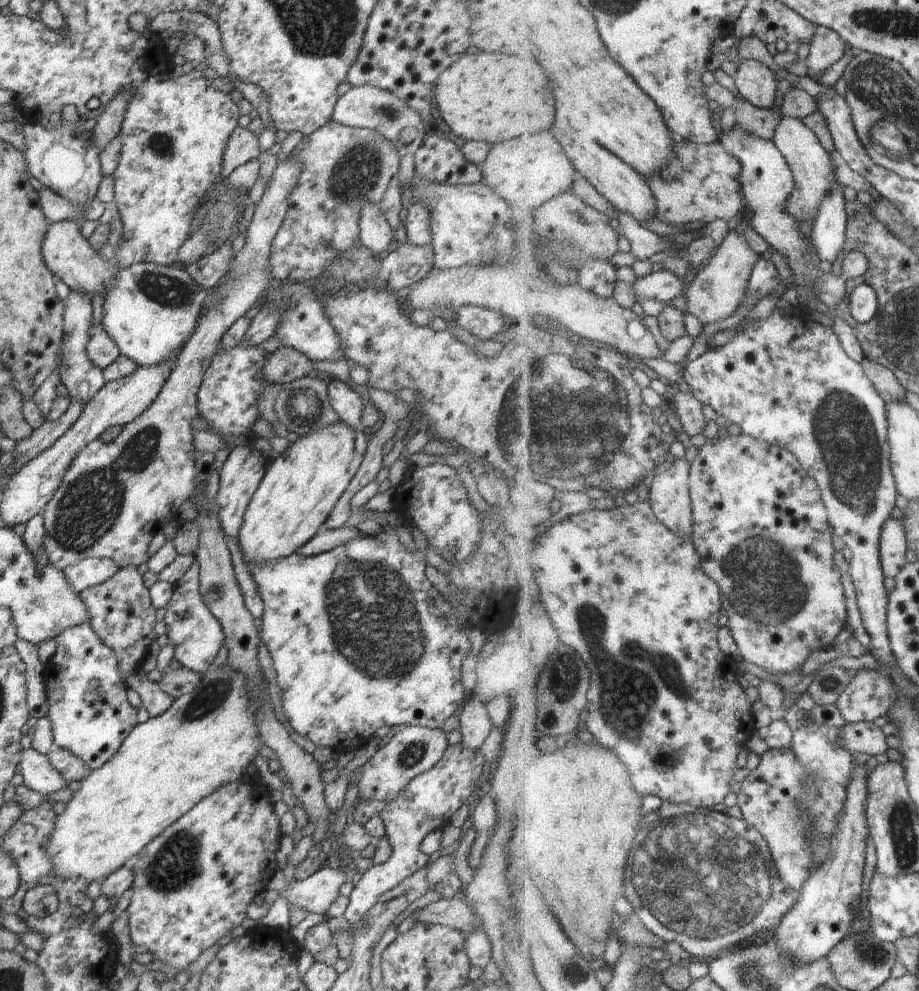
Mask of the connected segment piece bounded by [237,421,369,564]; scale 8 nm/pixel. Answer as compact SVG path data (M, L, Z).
M340 421L318 432L309 433L308 436L302 436L284 454L274 455L266 467L260 486L248 504L242 527L238 532L237 541L245 561L250 564L264 564L288 558L306 542L310 542L320 532L336 502L350 485L354 474L358 472L368 442L364 432L352 430L350 426Z

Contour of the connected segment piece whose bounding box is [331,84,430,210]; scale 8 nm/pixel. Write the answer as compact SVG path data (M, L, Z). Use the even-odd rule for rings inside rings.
M366 84L360 87L352 87L346 94L338 98L331 120L350 128L376 130L379 134L382 134L382 137L394 144L394 148L400 158L398 180L402 206L407 210L410 209L414 205L410 190L412 190L412 180L414 180L415 176L415 153L422 145L426 134L430 131L425 124L422 124L420 116L414 110L410 110L400 98L390 94L388 90L382 90L378 86Z

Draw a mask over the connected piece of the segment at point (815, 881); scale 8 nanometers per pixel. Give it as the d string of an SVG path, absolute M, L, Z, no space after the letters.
M863 761L856 768L848 788L848 802L840 814L840 824L832 840L832 856L828 862L813 874L806 882L798 898L798 904L784 916L782 926L778 928L778 942L794 954L800 964L814 964L826 958L836 946L854 932L858 914L867 903L864 891L864 870L866 870L866 852L868 838L871 835L868 814L869 779L868 770Z

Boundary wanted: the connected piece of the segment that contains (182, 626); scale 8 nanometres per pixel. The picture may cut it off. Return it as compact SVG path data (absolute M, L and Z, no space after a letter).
M194 560L190 569L175 583L174 594L166 606L166 635L174 645L174 659L183 668L204 675L213 667L214 659L224 645L225 635L220 622L208 610L200 594L200 566Z

